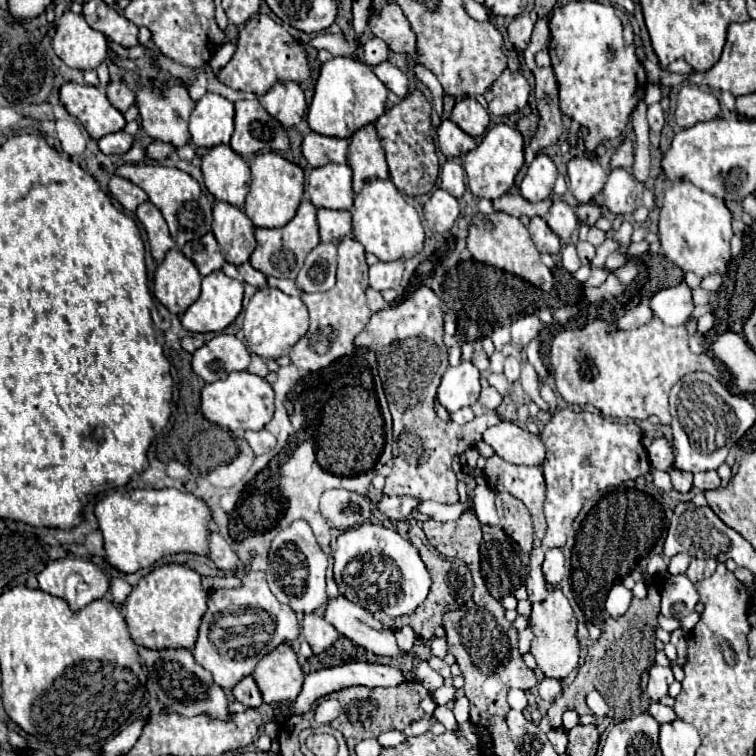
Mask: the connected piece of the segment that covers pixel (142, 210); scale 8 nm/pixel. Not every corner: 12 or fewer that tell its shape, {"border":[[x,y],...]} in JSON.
{"border":[[151,202],[135,214],[147,233],[151,256],[161,262],[177,244]]}

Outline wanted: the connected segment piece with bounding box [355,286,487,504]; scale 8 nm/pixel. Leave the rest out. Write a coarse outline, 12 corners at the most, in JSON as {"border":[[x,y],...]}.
{"border":[[425,286],[371,314],[393,416],[383,494],[459,502],[453,456],[487,422],[437,418],[441,300]]}

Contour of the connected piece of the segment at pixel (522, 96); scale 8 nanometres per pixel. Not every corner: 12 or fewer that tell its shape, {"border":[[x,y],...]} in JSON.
{"border":[[505,70],[487,92],[489,112],[507,116],[527,106],[529,80]]}

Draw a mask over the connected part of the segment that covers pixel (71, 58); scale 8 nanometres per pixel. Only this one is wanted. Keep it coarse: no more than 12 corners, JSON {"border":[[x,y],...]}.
{"border":[[65,12],[53,36],[71,68],[95,70],[107,40],[81,14]]}

